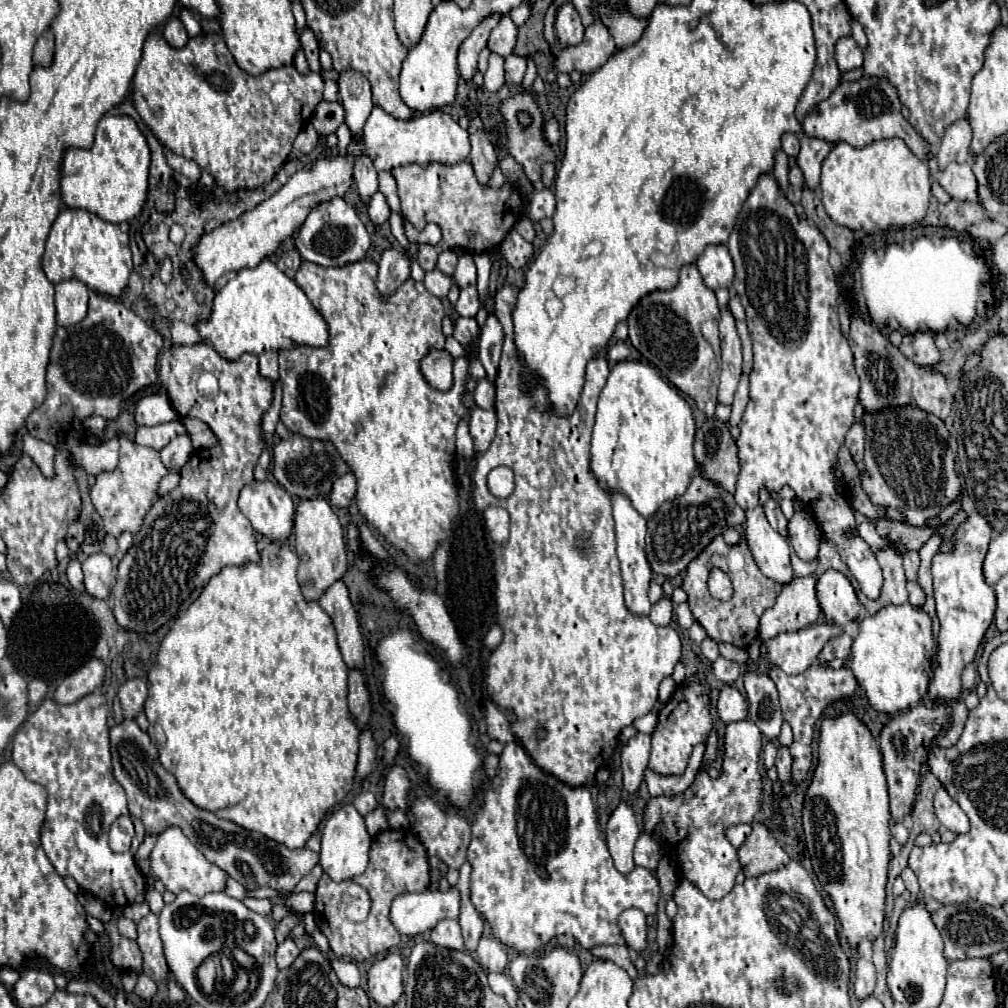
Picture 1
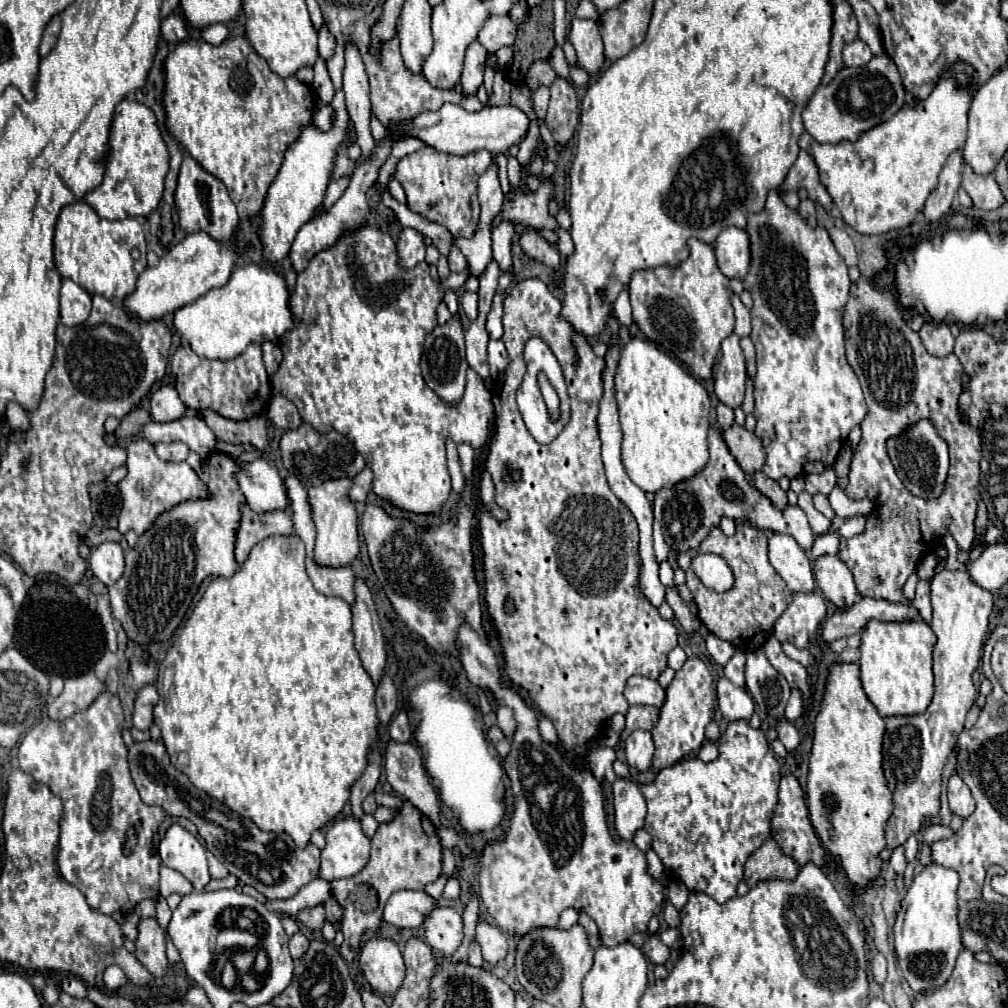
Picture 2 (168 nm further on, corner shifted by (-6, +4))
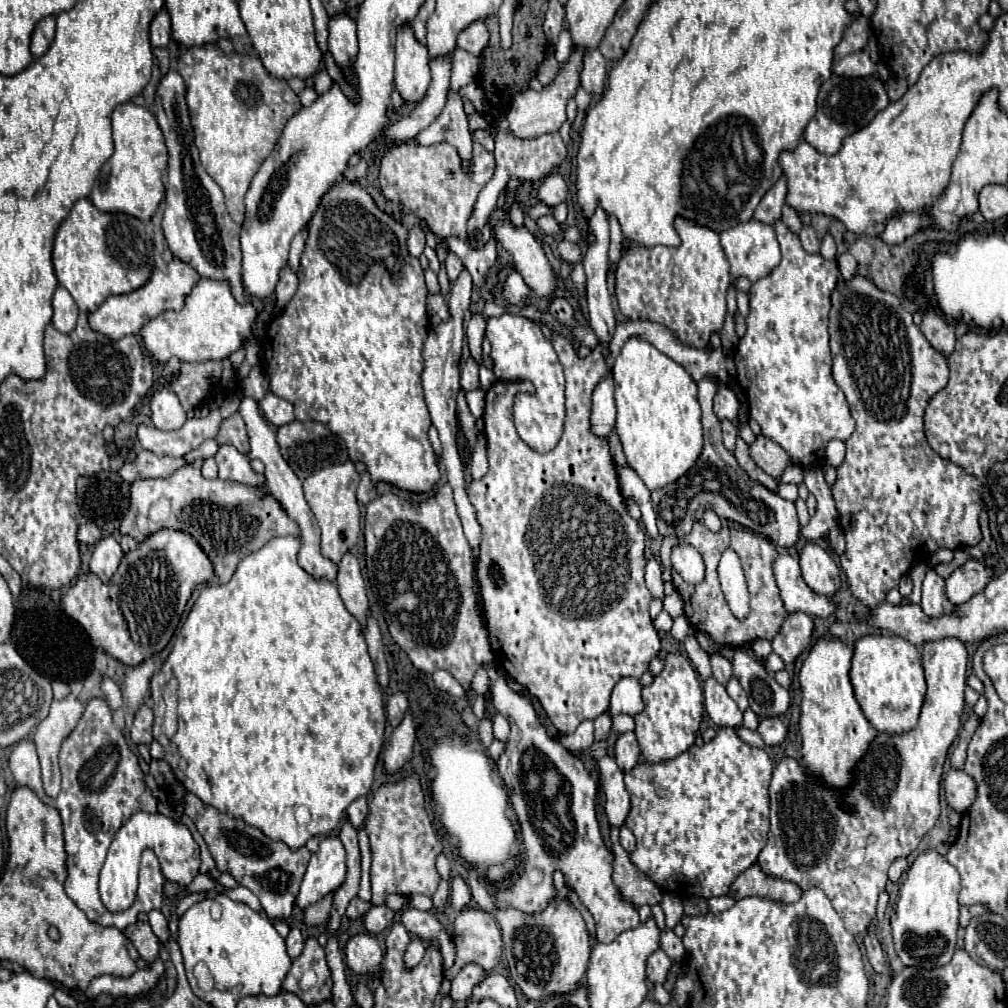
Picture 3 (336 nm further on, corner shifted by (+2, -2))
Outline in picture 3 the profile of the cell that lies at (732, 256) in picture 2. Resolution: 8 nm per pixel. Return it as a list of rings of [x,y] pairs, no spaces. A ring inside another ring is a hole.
[[[754,219],[746,221],[746,223],[738,223],[736,227],[732,227],[728,231],[722,231],[720,239],[722,239],[722,247],[726,251],[726,257],[730,261],[732,277],[748,277],[750,281],[758,281],[760,277],[766,277],[772,269],[776,269],[782,259],[774,227],[762,225],[760,221],[754,221]]]

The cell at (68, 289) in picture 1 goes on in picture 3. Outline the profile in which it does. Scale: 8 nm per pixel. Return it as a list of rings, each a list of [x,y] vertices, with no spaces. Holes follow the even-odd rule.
[[[58,287],[56,293],[54,293],[54,317],[52,317],[52,325],[60,333],[70,333],[74,329],[76,321],[78,321],[78,307],[76,307],[72,295],[64,287]]]

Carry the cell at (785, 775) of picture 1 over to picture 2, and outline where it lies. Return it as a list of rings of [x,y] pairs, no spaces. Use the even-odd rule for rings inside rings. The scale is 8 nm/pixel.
[[[780,719],[776,729],[778,729],[778,739],[784,743],[786,751],[788,753],[796,753],[798,745],[800,745],[800,733],[798,733],[798,729],[790,721],[786,721],[786,719]]]

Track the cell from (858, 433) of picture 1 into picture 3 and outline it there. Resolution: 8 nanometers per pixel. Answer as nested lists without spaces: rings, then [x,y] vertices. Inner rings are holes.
[[[854,275],[852,279],[840,279],[836,289],[832,291],[832,309],[830,309],[830,319],[828,319],[828,333],[830,333],[830,349],[832,349],[832,377],[836,381],[836,385],[844,391],[846,401],[850,405],[850,413],[856,421],[856,429],[852,433],[852,437],[846,441],[846,457],[844,461],[838,465],[838,479],[832,485],[832,497],[836,501],[836,509],[838,509],[838,523],[840,529],[846,537],[846,551],[844,551],[844,559],[842,561],[842,569],[848,577],[850,589],[852,593],[866,605],[866,607],[876,607],[886,599],[886,593],[894,587],[898,587],[898,581],[904,573],[908,573],[914,563],[918,563],[924,557],[930,557],[936,549],[940,547],[948,547],[948,549],[956,549],[960,545],[976,545],[982,539],[980,533],[980,511],[984,507],[982,497],[980,497],[980,483],[974,475],[966,473],[962,467],[954,465],[952,461],[942,459],[938,453],[934,453],[934,449],[928,445],[926,435],[924,435],[924,427],[922,427],[922,417],[924,417],[924,409],[930,401],[930,397],[934,393],[938,393],[938,389],[942,389],[948,381],[948,367],[946,367],[946,359],[942,353],[938,353],[928,339],[924,337],[924,333],[920,331],[918,325],[914,325],[912,315],[902,307],[902,301],[888,293],[878,289],[868,277],[862,275]]]

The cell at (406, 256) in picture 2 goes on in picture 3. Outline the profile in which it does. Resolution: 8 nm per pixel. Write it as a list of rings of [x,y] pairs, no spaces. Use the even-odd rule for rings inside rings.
[[[414,225],[410,229],[410,235],[408,235],[408,249],[410,249],[410,255],[412,257],[420,257],[422,251],[426,247],[426,237],[424,237],[424,229],[420,225]]]

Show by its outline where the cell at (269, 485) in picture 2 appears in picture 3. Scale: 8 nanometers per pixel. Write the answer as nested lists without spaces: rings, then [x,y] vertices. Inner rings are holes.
[[[220,445],[214,459],[218,463],[220,479],[232,479],[232,481],[238,481],[244,485],[266,485],[264,475],[254,473],[248,457],[238,453],[234,445]]]

